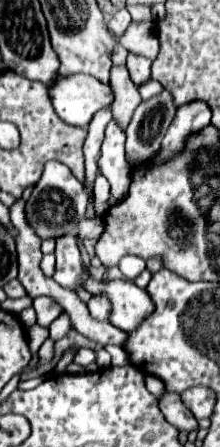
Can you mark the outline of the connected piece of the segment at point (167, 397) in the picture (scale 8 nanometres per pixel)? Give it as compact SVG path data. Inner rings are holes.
M164 391L164 395L160 397L160 411L162 415L168 419L168 423L172 423L174 427L178 429L184 429L184 431L192 431L198 427L194 415L184 407L182 399L178 393L170 393L170 391Z

